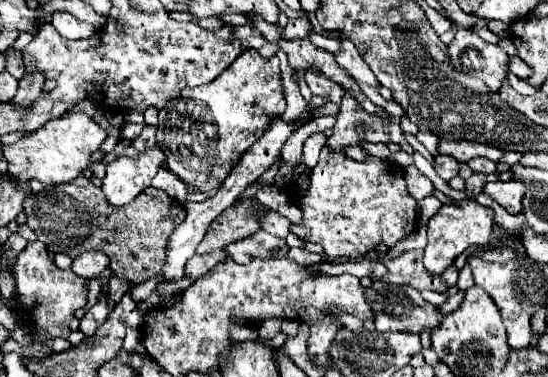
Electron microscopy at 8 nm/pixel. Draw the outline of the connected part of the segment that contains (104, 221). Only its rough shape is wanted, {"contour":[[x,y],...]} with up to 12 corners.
{"contour":[[84,177],[24,201],[48,251],[110,257],[148,281],[186,217],[162,189],[114,207]]}

